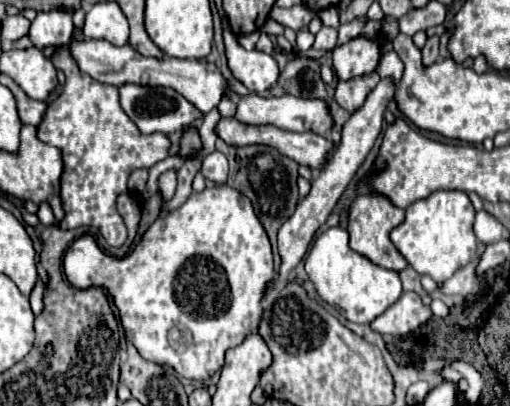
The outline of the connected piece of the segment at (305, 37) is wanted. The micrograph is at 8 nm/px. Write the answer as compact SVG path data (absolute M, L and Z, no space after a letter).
M307 29L300 30L296 38L297 48L301 51L307 51L312 47L314 40L315 36Z

